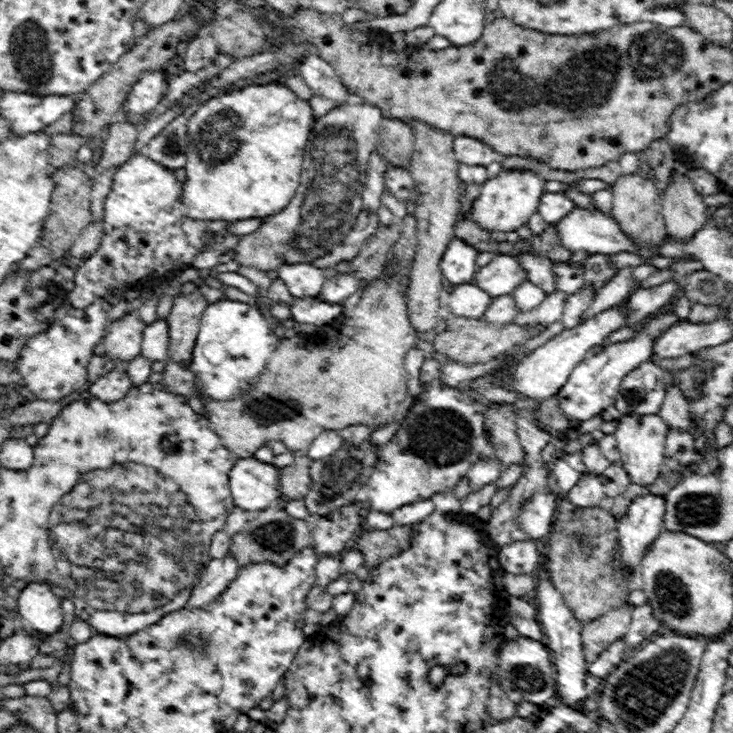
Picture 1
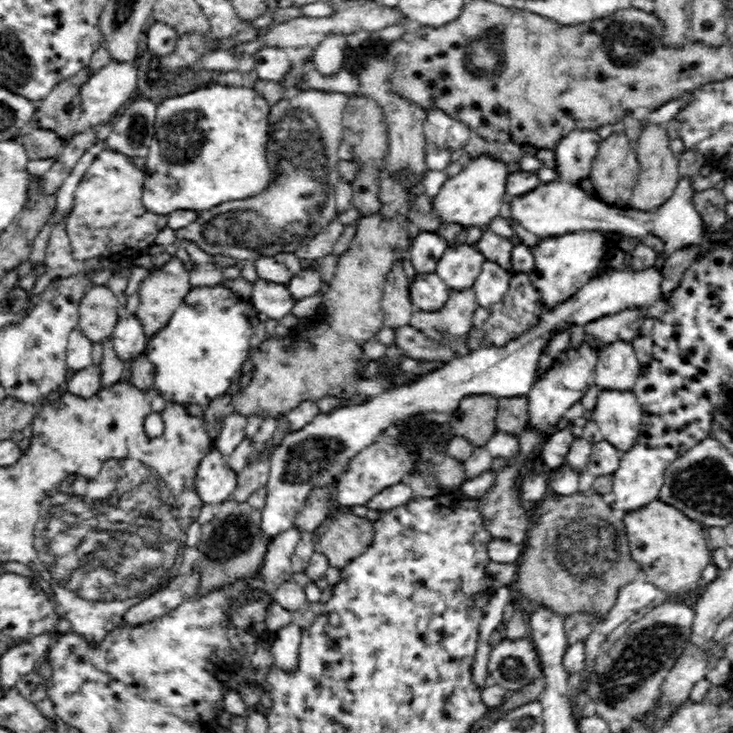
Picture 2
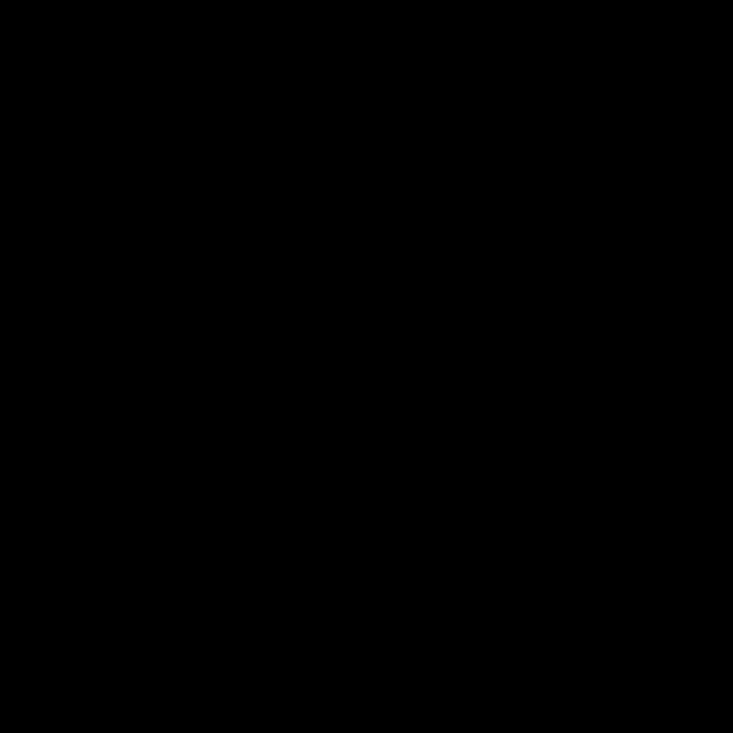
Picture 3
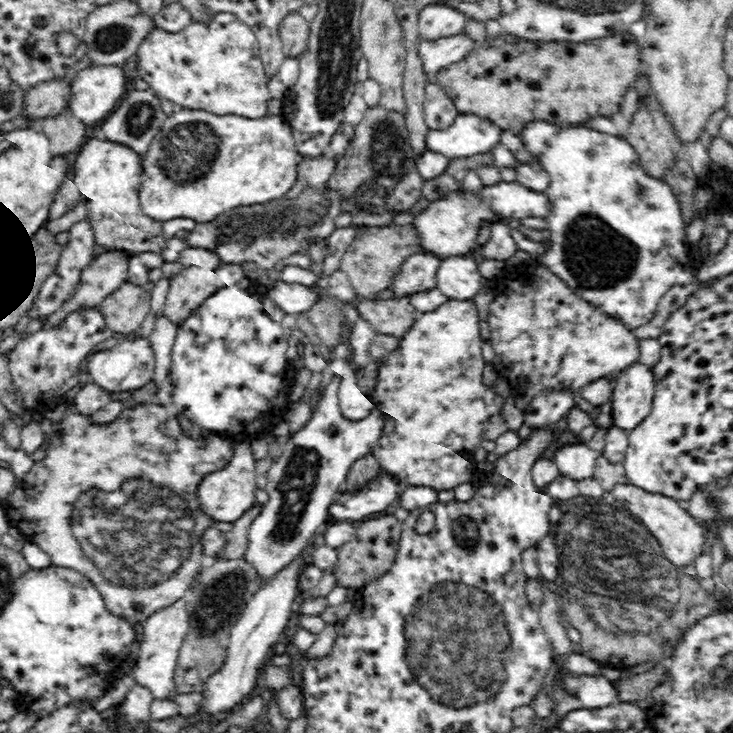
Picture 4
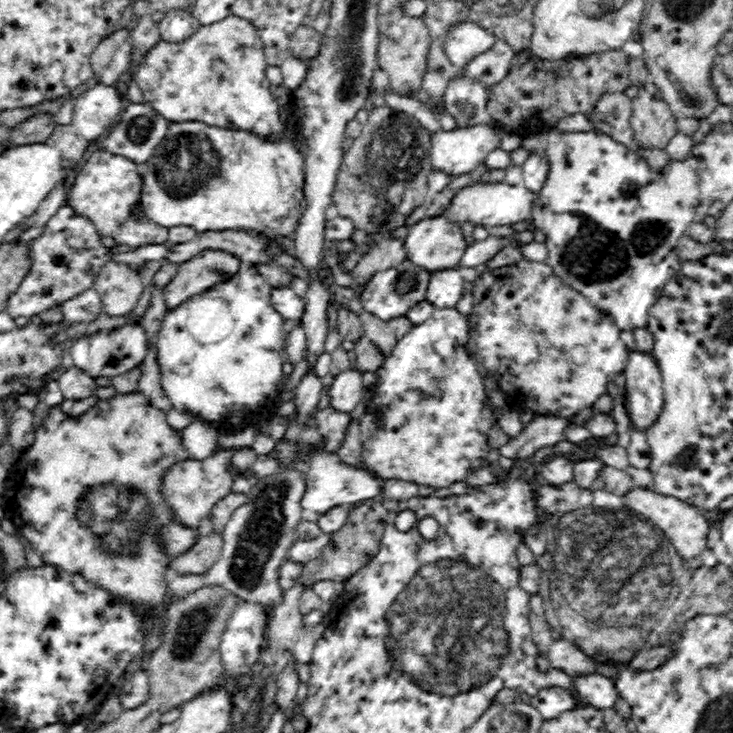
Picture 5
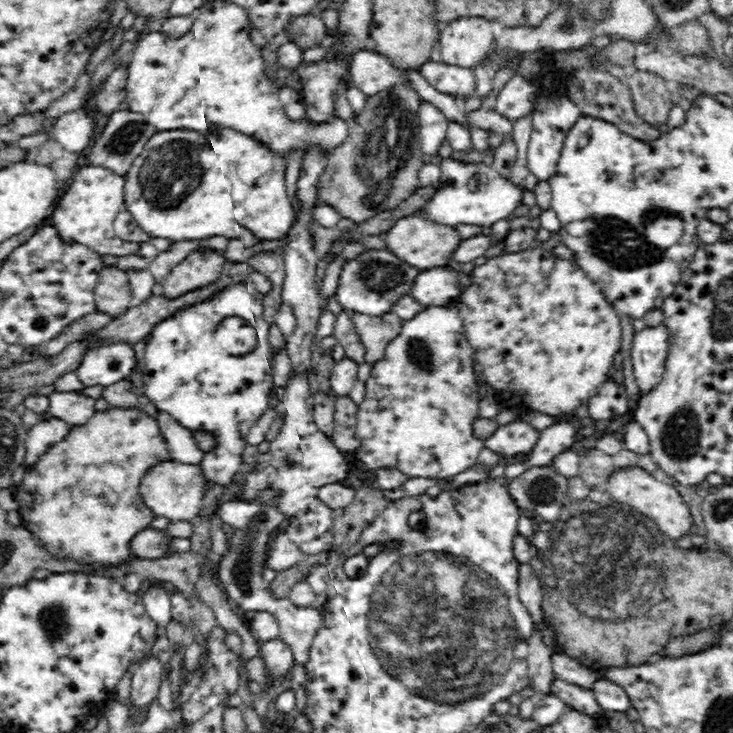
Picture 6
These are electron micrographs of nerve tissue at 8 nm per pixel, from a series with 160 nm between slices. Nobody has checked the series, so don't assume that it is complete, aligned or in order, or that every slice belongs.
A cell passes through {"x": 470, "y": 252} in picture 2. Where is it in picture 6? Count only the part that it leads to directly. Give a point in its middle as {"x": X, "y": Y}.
{"x": 439, "y": 288}

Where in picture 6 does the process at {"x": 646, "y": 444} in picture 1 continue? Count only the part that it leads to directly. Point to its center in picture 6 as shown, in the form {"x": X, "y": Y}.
{"x": 651, "y": 347}

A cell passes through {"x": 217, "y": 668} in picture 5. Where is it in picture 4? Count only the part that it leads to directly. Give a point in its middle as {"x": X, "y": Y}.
{"x": 228, "y": 584}

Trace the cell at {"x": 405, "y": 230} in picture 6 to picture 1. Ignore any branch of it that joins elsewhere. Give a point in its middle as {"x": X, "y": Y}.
{"x": 507, "y": 201}

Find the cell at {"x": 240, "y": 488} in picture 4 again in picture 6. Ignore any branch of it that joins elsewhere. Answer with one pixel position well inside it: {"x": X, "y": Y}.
{"x": 173, "y": 490}

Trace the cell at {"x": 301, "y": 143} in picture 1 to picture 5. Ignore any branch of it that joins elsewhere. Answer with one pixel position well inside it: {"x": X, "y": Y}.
{"x": 206, "y": 178}

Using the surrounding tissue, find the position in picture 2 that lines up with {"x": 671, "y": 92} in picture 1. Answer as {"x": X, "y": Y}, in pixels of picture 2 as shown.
{"x": 650, "y": 75}

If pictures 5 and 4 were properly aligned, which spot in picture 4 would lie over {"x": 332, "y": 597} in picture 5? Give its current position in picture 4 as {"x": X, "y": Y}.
{"x": 342, "y": 602}

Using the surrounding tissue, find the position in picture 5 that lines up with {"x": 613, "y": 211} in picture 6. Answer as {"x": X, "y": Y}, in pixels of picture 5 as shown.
{"x": 605, "y": 219}

